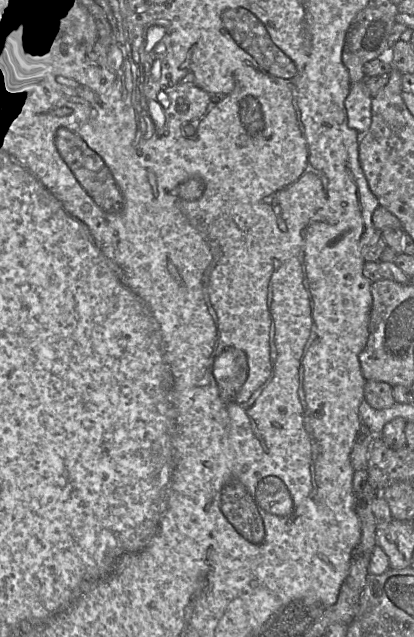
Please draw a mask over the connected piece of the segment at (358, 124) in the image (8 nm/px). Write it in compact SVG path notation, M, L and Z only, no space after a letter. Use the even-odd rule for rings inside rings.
M364 80L350 85L344 101L348 126L358 133L363 132L371 121L371 94Z

